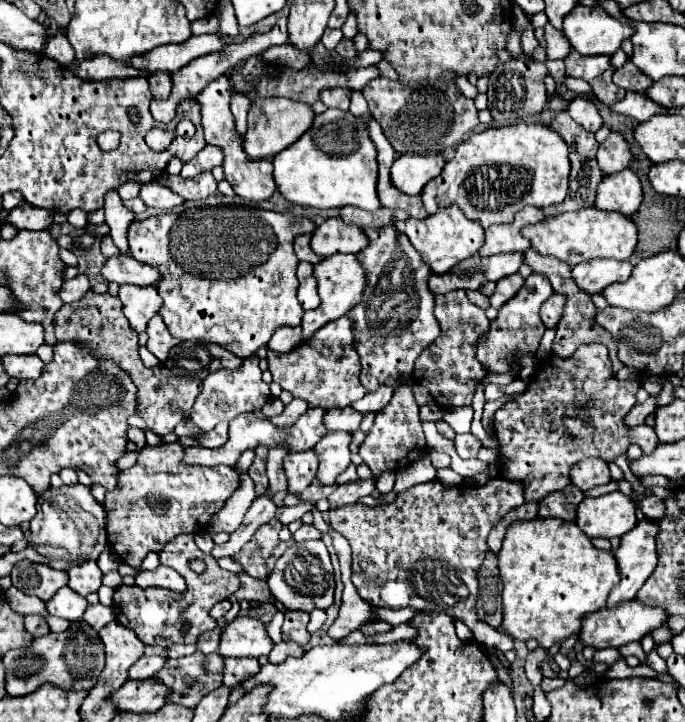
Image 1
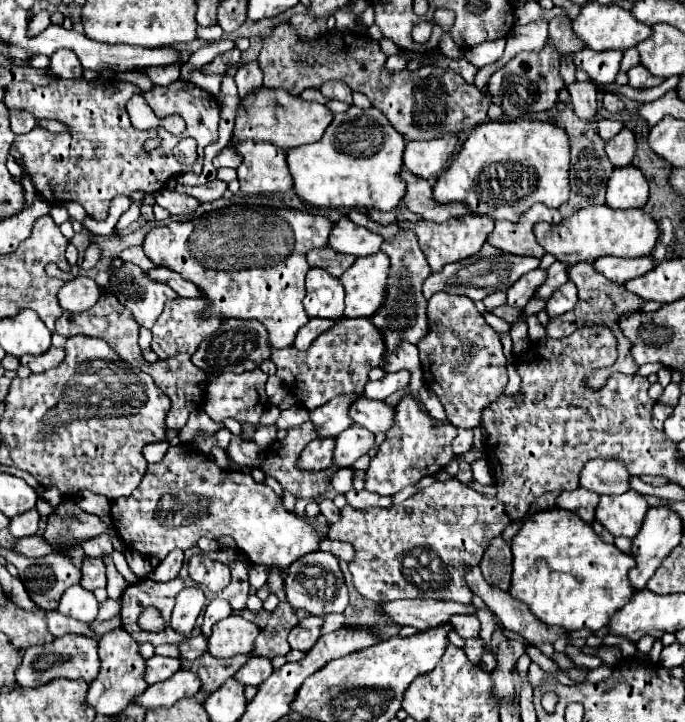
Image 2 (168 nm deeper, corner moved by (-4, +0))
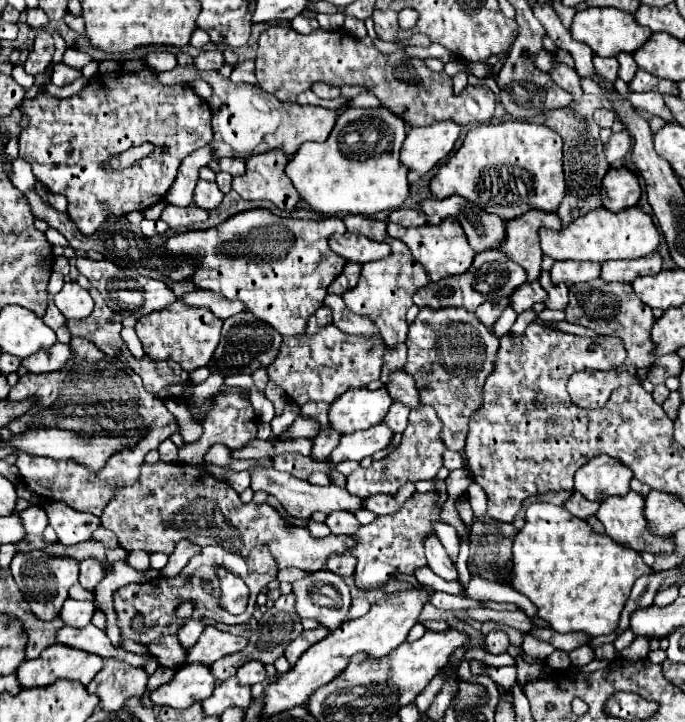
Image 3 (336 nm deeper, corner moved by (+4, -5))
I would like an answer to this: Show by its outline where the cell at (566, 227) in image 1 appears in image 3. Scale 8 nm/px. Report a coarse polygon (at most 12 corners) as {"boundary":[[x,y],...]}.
{"boundary":[[597,208],[559,232],[541,230],[553,260],[607,262],[657,250],[641,208]]}

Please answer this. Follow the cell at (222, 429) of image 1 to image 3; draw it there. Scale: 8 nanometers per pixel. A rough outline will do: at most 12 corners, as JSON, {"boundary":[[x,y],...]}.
{"boundary":[[253,466],[251,488],[275,496],[291,518],[365,508],[363,498],[287,472]]}

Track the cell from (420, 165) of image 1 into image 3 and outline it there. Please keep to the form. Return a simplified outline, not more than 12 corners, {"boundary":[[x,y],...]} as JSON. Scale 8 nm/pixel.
{"boundary":[[451,120],[411,128],[401,148],[409,170],[427,174],[453,150]]}

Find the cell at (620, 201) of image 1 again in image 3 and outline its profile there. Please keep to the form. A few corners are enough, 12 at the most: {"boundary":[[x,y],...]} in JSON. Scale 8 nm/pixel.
{"boundary":[[613,166],[603,178],[603,206],[631,208],[641,198],[637,176]]}

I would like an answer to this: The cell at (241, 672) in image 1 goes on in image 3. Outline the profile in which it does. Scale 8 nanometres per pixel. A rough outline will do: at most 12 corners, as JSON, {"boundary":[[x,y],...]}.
{"boundary":[[261,662],[243,664],[237,670],[241,686],[265,680]]}

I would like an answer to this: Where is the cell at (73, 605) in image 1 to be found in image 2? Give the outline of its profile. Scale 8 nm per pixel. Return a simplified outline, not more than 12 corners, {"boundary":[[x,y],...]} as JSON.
{"boundary":[[73,585],[61,597],[59,613],[89,623],[97,615],[93,593]]}

